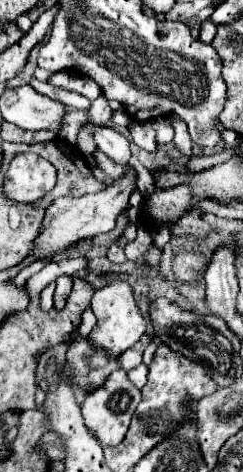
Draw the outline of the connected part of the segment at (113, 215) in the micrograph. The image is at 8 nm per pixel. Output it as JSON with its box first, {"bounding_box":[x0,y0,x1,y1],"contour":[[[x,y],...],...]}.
{"bounding_box":[32,168,138,258],"contour":[[[128,168],[120,178],[116,178],[112,184],[108,184],[104,190],[100,190],[96,194],[86,194],[80,198],[58,198],[58,200],[54,200],[50,204],[50,208],[46,210],[42,234],[36,238],[32,256],[44,258],[48,254],[60,254],[72,242],[110,232],[116,226],[116,218],[128,208],[130,194],[136,190],[136,180],[138,180],[136,170]]]}

